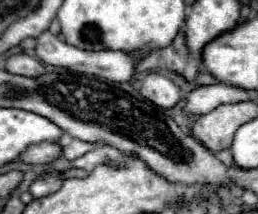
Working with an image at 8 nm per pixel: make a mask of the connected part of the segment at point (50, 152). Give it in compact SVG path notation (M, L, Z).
M38 143L38 145L28 147L20 155L20 161L22 163L32 163L32 165L34 163L50 163L50 161L54 161L60 155L62 155L60 143Z

